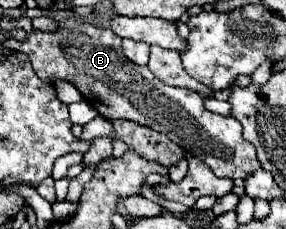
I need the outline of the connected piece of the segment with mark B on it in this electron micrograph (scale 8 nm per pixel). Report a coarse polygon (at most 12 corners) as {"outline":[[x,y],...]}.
{"outline":[[68,16],[18,50],[106,120],[168,134],[216,176],[262,168],[238,120]]}

